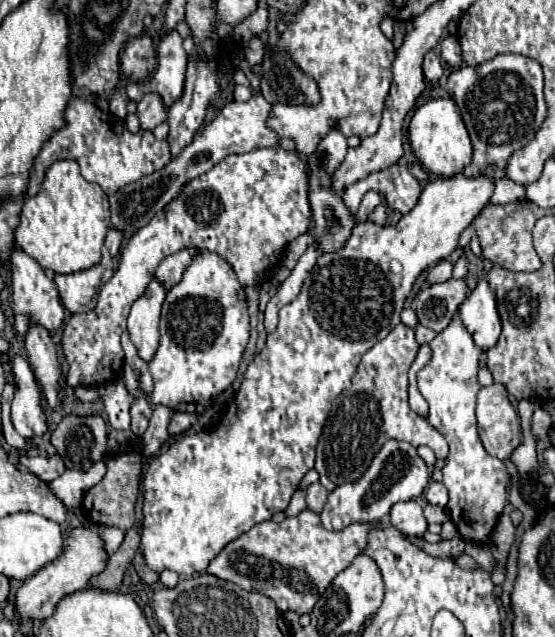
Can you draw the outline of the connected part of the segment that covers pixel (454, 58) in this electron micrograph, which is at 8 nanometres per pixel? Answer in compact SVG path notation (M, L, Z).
M447 35L441 41L441 57L451 65L451 67L459 67L461 65L461 47L455 35Z

